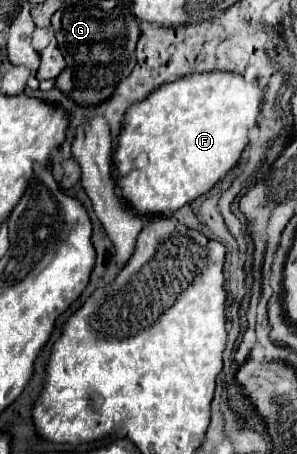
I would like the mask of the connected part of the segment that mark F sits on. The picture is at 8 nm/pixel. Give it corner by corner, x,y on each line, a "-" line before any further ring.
219,70
217,72
205,72
205,74
191,74
191,76
185,76
181,80
163,84
161,88
157,88
157,92
151,92
151,96
141,100
141,104
135,104
133,108
127,110
125,122
123,122
123,130
121,130
121,138
119,138
119,144
117,144
117,152
113,154
115,176
117,176
117,186
121,188
121,196
125,196
125,200
129,200
129,204
133,204
133,208
137,208
137,212
141,212
143,216
149,216
149,214
169,214
169,212
175,212
175,210
183,208
185,204
191,204
195,198
207,194
241,160
241,154
243,154
243,150
249,144
249,130
257,124
257,116
261,112
263,98
265,98
265,88
259,84
259,80
247,82
241,74
219,72

